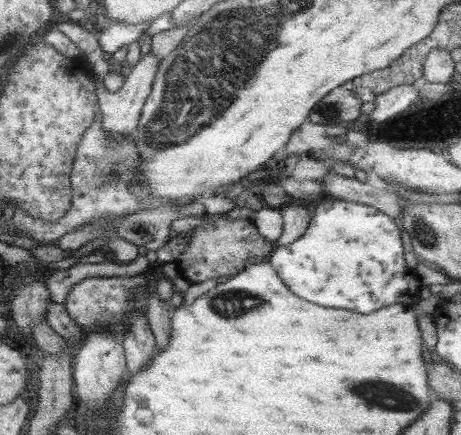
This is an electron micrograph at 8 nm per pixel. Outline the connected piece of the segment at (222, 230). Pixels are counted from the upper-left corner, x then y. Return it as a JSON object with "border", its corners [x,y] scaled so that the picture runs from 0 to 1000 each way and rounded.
{"border":[[[451,492],[451,499],[460,510],[419,529],[416,552],[403,570],[403,579],[384,598],[390,632],[410,648],[425,653],[462,639],[469,644],[482,634],[516,632],[534,616],[534,600],[544,589],[566,595],[590,582],[597,563],[560,538],[547,506],[512,503],[512,508],[501,508],[490,501],[490,492]]]}

